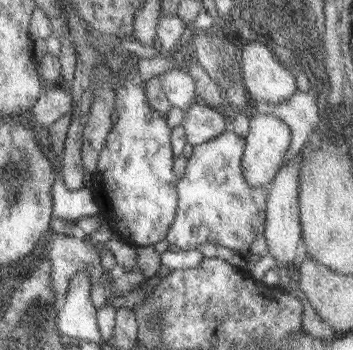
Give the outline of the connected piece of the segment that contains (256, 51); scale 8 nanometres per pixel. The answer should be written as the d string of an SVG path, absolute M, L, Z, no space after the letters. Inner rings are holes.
M253 38L244 41L240 43L240 57L243 85L252 103L278 104L297 91L293 69L280 61L269 44L264 45Z

